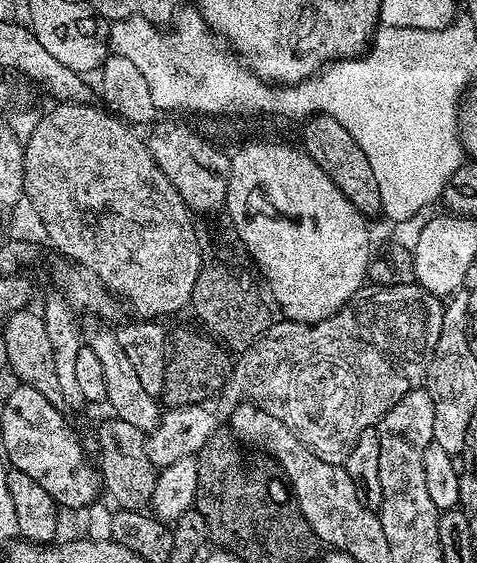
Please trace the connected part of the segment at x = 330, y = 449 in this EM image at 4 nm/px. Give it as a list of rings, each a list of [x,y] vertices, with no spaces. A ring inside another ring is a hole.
[[[364,284],[361,285],[359,292],[341,310],[334,312],[334,316],[330,316],[326,320],[313,323],[289,322],[287,320],[273,321],[272,333],[268,334],[263,342],[259,342],[248,353],[243,353],[235,359],[232,367],[232,377],[229,378],[228,383],[224,385],[219,394],[215,394],[213,398],[207,398],[199,406],[174,406],[165,409],[161,413],[160,423],[150,431],[146,438],[150,460],[158,468],[163,468],[174,464],[176,460],[182,460],[183,457],[199,455],[199,450],[215,436],[216,429],[223,422],[225,425],[241,404],[251,404],[259,408],[259,410],[266,411],[270,416],[274,416],[274,420],[282,420],[282,424],[286,428],[290,428],[290,432],[294,432],[294,436],[298,436],[298,440],[302,440],[302,444],[311,454],[318,456],[318,460],[326,460],[335,466],[343,464],[350,456],[354,444],[358,444],[362,432],[379,427],[380,421],[386,416],[386,412],[390,412],[390,408],[394,408],[394,404],[398,404],[398,400],[402,400],[402,396],[406,396],[406,392],[419,390],[425,385],[428,377],[428,365],[434,356],[434,347],[438,344],[438,336],[442,333],[444,307],[445,303],[441,299],[434,297],[432,294],[427,294],[418,284],[406,286],[373,286],[371,284]]]

